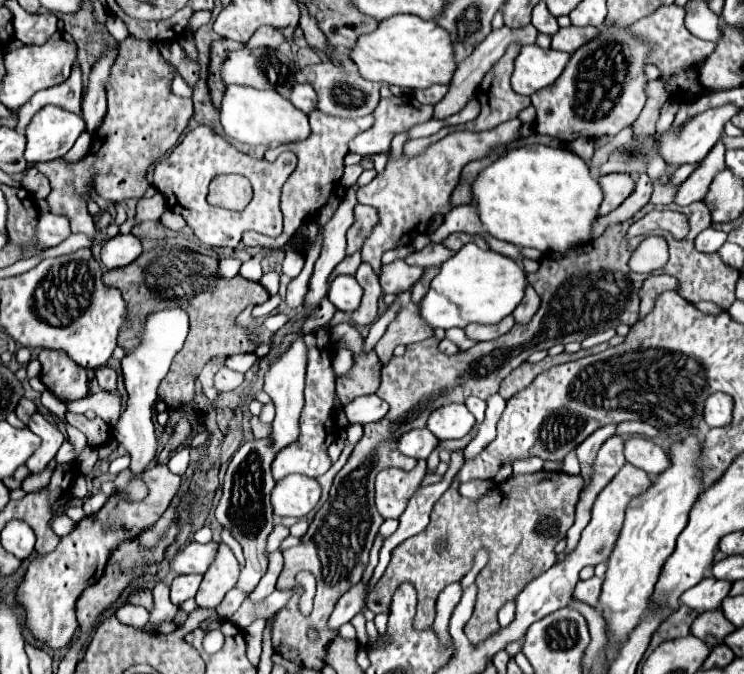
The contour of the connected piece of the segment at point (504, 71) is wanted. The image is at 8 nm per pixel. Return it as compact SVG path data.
M513 43L511 47L507 47L503 59L499 59L499 63L495 63L495 67L491 67L491 71L487 71L487 75L483 77L483 81L481 81L481 85L479 85L479 89L477 89L477 101L481 103L481 113L479 113L479 117L473 119L473 121L469 121L469 123L465 123L465 125L453 127L453 131L463 131L463 129L475 131L475 133L479 133L479 131L489 131L489 129L493 129L493 127L497 127L497 125L501 125L501 123L505 123L505 121L509 121L509 119L515 119L521 109L525 109L527 105L531 105L529 97L517 95L517 93L511 89L511 85L509 85L509 77L511 77L511 73L513 73L513 61L515 61L515 57L519 55L519 51L521 51L521 47Z

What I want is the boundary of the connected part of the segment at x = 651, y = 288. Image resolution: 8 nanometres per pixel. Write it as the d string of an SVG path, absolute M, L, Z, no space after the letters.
M651 275L641 287L641 307L638 320L649 315L655 307L655 299L663 291L679 291L679 283L671 275Z

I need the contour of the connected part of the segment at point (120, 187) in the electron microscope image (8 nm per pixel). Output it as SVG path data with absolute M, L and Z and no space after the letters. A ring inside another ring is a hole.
M127 37L119 43L119 57L111 69L109 81L107 81L107 101L109 109L101 123L101 127L91 135L91 149L89 153L75 161L67 163L61 159L47 161L35 165L47 179L51 181L51 195L45 199L49 203L49 211L57 215L67 215L71 219L71 233L85 233L91 239L95 237L95 223L93 217L87 213L87 201L91 197L91 191L95 191L99 197L107 199L109 203L121 203L125 199L139 199L143 197L147 189L147 171L153 163L157 163L169 149L175 147L179 135L187 127L189 119L193 117L193 101L179 97L171 91L171 81L175 77L175 67L163 59L155 43L137 41Z

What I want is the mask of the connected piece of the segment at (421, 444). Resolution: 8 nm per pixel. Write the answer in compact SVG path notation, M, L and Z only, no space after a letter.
M413 429L401 435L395 441L395 447L413 459L427 459L431 451L437 447L437 443L439 439L429 429Z

